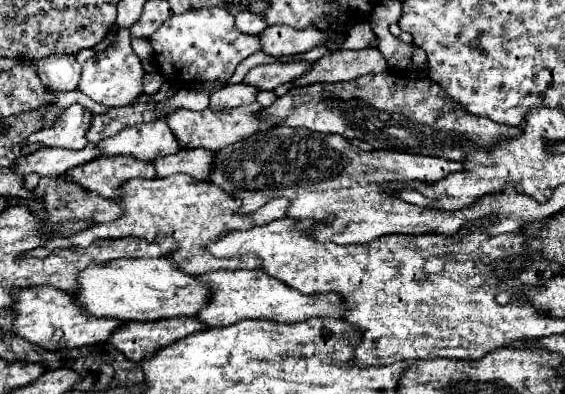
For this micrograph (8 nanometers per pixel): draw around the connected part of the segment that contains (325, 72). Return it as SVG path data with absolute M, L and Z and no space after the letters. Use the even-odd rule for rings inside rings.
M378 48L334 50L312 62L312 70L296 78L292 84L306 86L314 82L344 82L370 72L384 72L386 66L386 58L378 52Z

